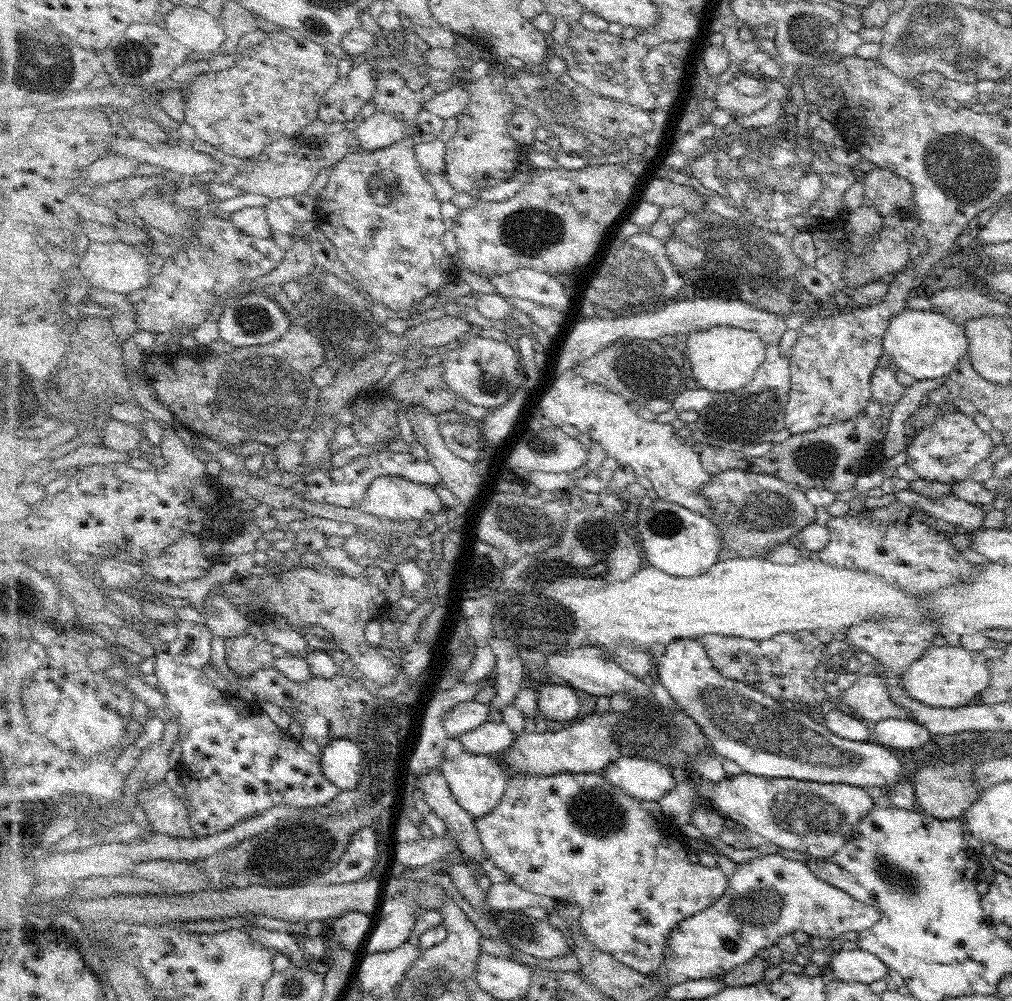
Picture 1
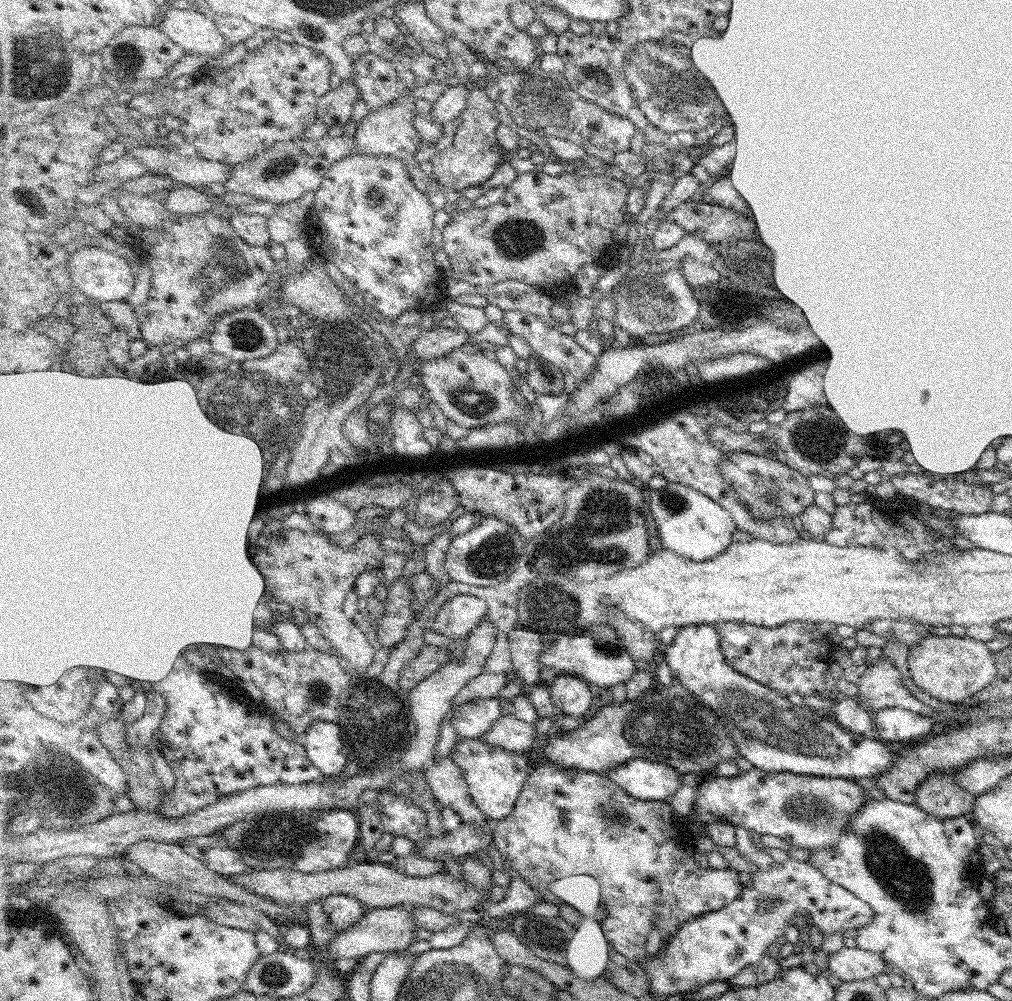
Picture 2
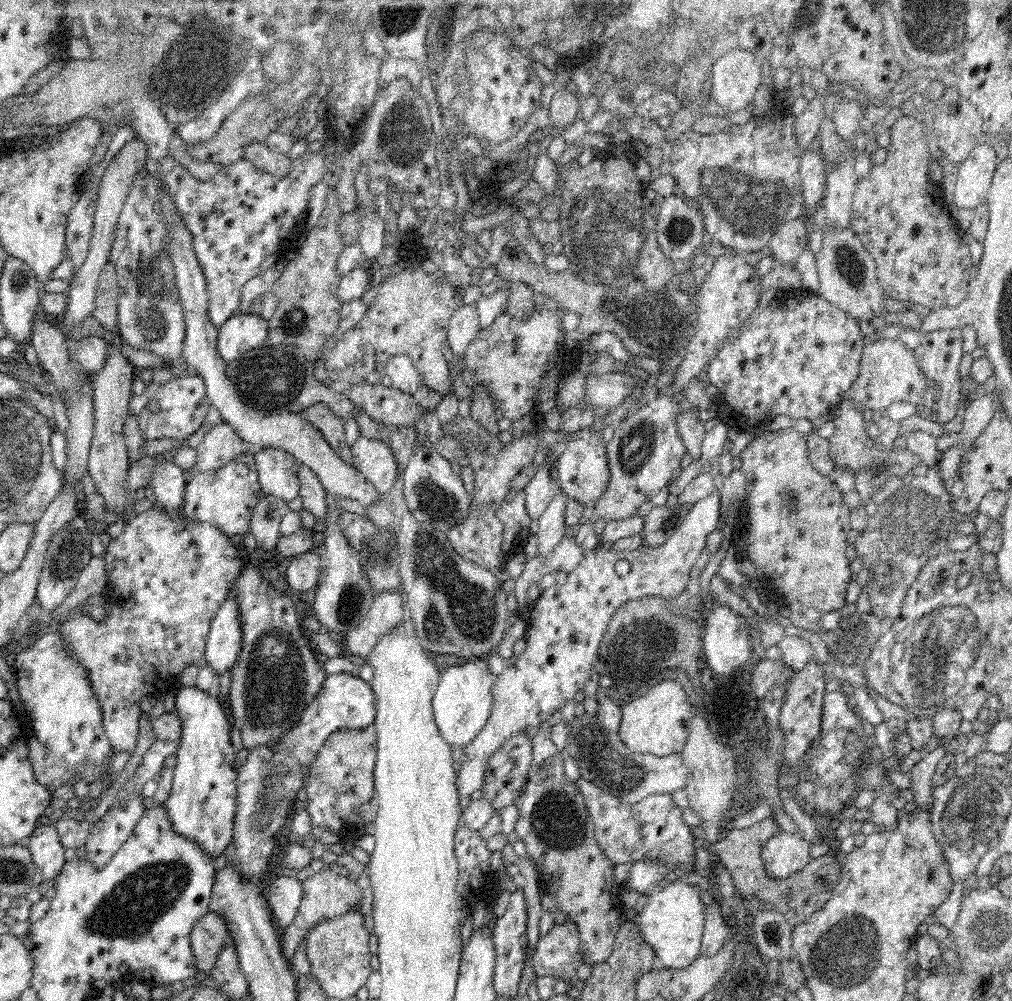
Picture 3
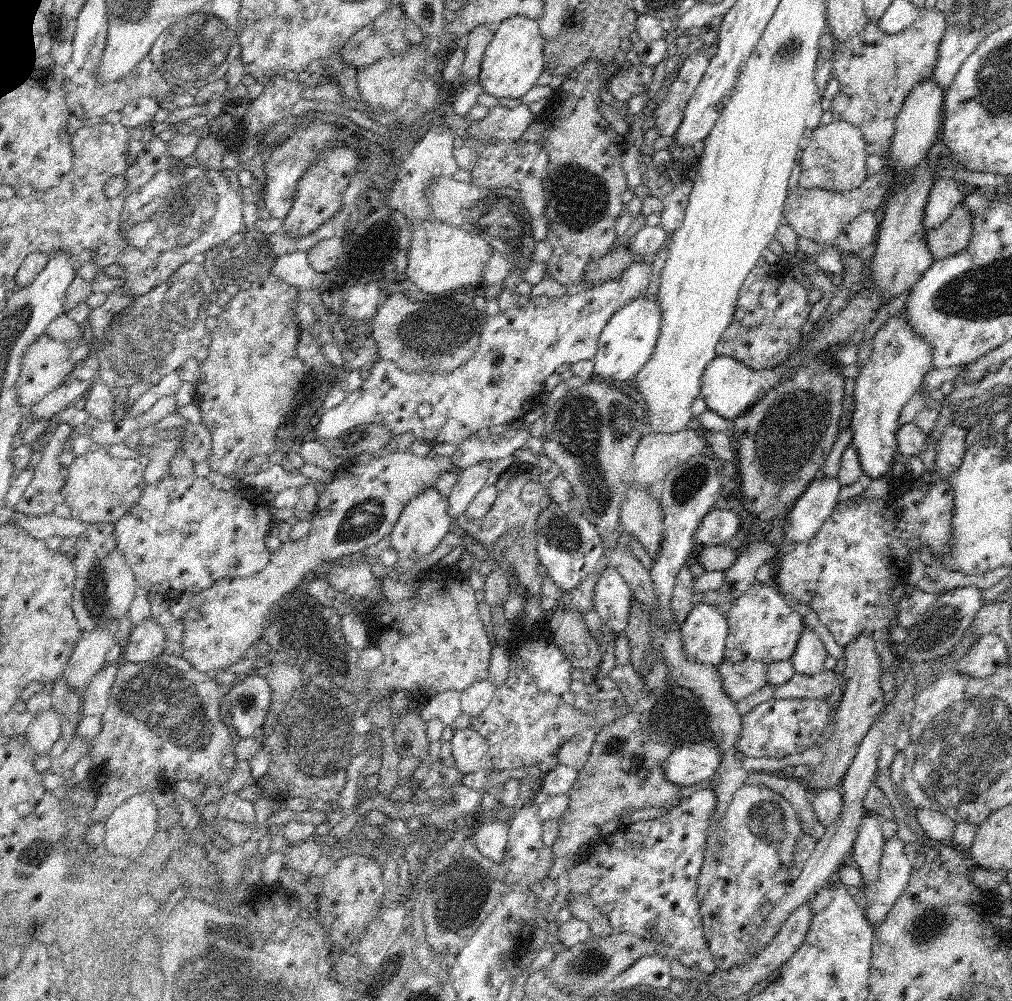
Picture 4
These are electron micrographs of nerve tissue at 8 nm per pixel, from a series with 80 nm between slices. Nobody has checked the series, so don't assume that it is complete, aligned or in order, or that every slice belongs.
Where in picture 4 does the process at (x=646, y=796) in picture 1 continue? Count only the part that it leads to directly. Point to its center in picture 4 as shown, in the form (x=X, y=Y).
(x=818, y=501)

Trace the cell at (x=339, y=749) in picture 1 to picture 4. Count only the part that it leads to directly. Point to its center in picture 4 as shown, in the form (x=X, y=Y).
(x=689, y=764)

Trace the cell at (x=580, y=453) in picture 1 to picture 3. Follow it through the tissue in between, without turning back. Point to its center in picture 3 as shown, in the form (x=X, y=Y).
(x=551, y=529)

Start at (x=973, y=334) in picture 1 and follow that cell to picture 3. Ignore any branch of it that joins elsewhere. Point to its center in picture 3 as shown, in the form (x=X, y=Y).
(x=693, y=985)

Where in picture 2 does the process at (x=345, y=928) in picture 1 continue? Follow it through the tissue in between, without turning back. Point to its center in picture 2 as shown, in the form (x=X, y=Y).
(x=346, y=911)

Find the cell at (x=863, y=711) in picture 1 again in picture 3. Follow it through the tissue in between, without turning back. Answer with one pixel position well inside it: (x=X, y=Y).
(x=326, y=897)

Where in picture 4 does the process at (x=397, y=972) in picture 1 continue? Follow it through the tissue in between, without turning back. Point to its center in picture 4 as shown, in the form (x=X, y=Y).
(x=940, y=826)

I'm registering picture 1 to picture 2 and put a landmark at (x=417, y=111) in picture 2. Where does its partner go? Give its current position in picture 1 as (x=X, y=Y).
(x=425, y=104)

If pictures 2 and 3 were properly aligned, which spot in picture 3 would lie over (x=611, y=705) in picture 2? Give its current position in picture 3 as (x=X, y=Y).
(x=294, y=613)

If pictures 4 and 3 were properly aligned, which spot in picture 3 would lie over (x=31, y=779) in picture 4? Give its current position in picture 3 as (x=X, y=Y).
(x=845, y=77)

